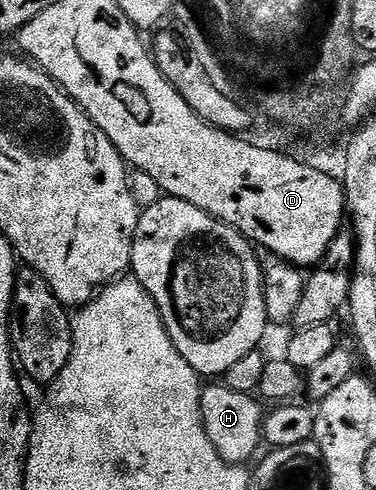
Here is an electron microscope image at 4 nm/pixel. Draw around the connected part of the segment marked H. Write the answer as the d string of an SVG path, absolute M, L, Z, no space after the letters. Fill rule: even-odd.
M224 382L209 384L212 385L209 388L207 385L200 393L200 413L204 419L206 434L214 450L218 450L218 454L227 464L247 465L247 460L262 448L265 405L255 395L239 393L238 390L228 388Z

